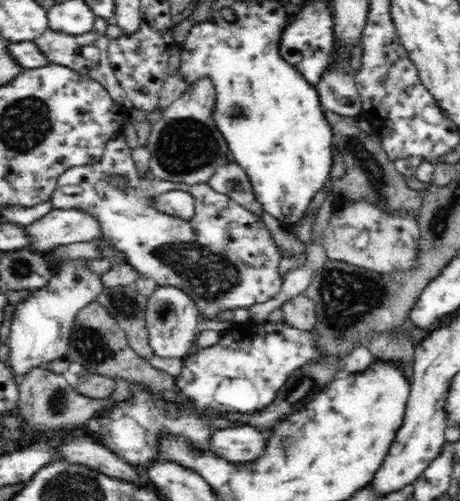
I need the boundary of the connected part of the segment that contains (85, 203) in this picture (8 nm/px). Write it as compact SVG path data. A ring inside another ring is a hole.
M120 132L111 136L101 160L95 161L94 164L69 168L60 174L50 200L53 208L83 211L93 217L102 237L109 241L116 250L121 251L127 258L128 264L131 264L137 272L147 278L153 278L161 287L175 287L185 292L185 295L189 296L189 299L197 306L197 316L201 322L218 321L216 316L223 310L248 309L253 304L261 304L275 298L281 290L283 280L279 273L281 253L257 210L250 211L237 204L226 194L213 190L207 182L185 184L157 178L153 180L141 178L131 158L132 149L127 146ZM111 172L128 173L132 185L131 190L121 191L109 186L105 182L105 176ZM170 191L189 192L194 196L196 207L191 220L186 221L153 210L155 208L153 198Z

